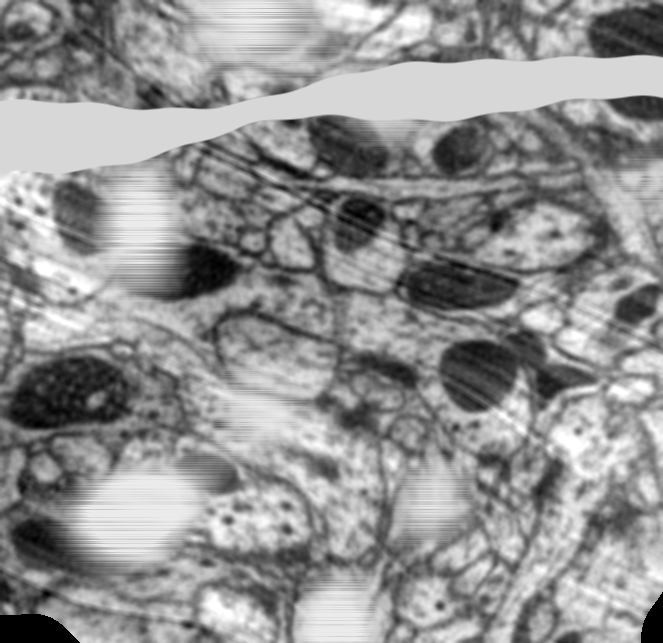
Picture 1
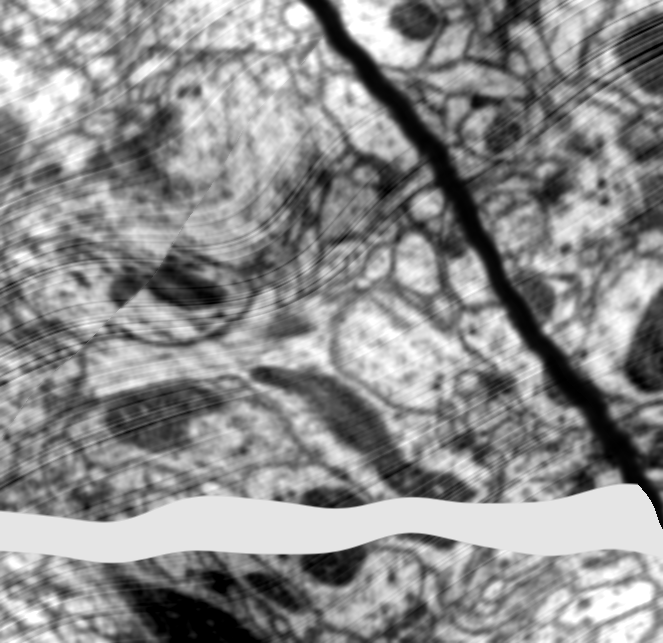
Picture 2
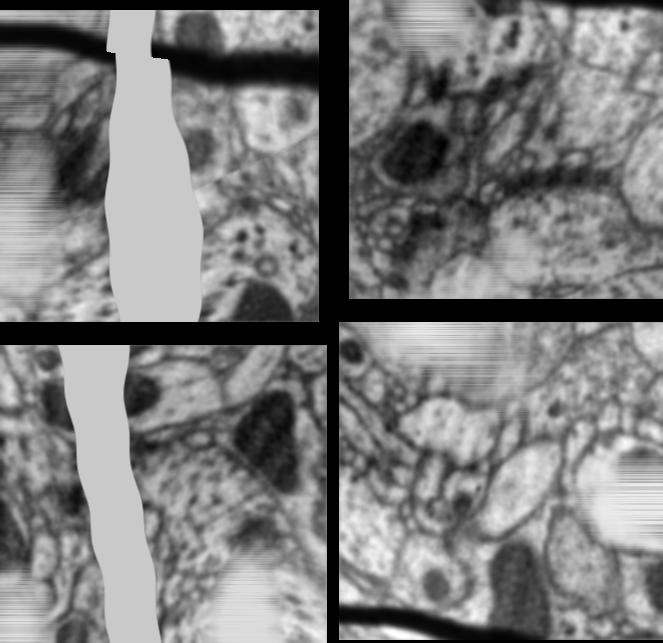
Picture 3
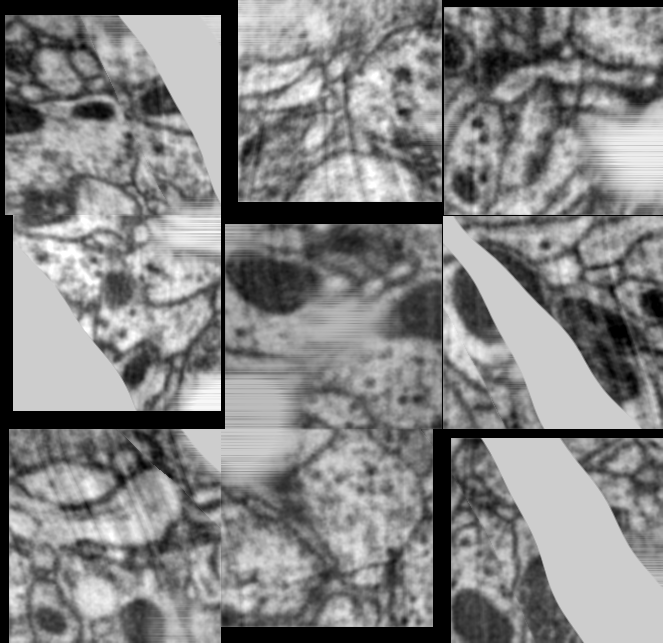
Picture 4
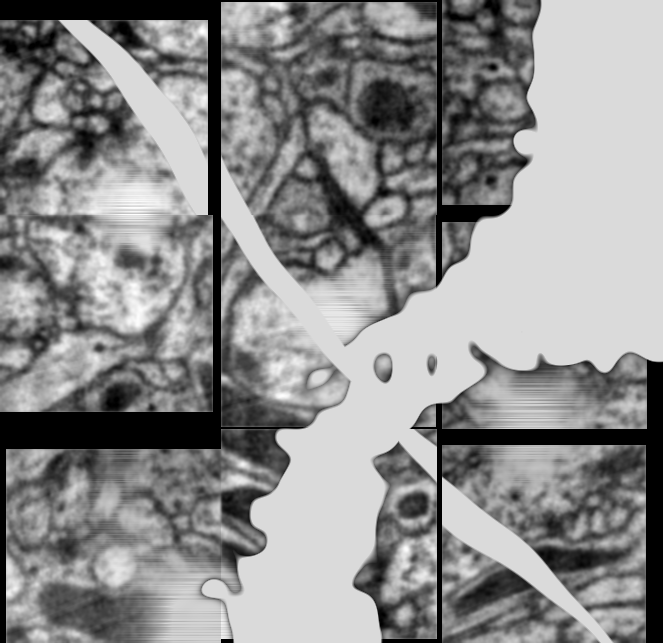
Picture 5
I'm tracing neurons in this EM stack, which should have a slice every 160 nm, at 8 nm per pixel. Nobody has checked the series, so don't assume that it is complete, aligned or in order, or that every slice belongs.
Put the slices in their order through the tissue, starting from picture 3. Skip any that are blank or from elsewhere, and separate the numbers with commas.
3, 4, 1, 2, 5

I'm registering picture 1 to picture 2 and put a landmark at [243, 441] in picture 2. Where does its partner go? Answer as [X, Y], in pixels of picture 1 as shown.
[133, 412]

